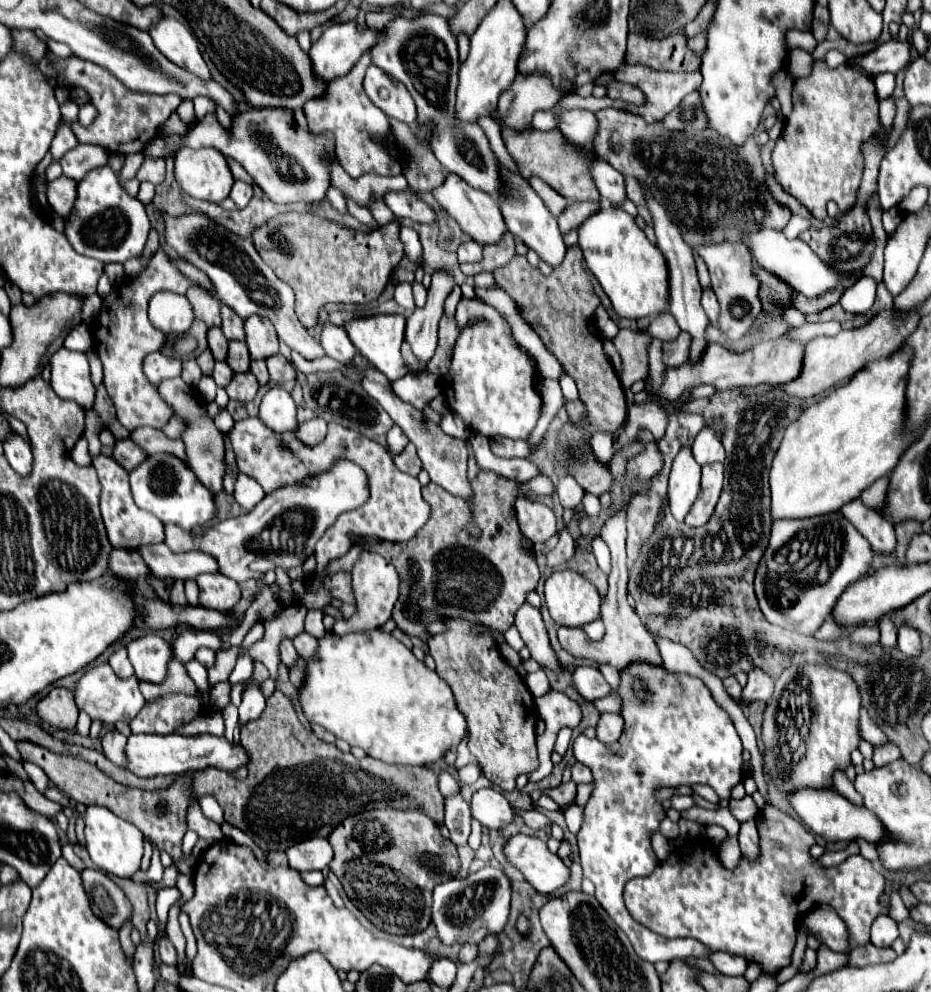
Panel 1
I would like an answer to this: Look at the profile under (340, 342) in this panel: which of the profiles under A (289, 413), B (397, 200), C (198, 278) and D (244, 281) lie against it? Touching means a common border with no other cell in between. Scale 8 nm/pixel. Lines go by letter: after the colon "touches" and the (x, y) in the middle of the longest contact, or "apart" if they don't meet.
A: apart
B: apart
C: apart
D: touches (322, 348)

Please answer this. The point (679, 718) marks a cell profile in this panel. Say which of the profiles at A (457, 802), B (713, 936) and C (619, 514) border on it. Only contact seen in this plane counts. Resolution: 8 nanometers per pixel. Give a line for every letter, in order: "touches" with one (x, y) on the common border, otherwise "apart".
A: apart
B: touches (647, 926)
C: touches (642, 663)

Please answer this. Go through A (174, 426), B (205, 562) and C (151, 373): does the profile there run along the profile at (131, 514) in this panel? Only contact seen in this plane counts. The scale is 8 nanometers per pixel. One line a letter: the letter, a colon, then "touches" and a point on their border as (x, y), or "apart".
A: apart
B: touches (149, 544)
C: apart

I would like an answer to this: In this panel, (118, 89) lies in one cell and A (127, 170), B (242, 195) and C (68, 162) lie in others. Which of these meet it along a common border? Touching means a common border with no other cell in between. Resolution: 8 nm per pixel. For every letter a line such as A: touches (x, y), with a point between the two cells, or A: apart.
A: touches (134, 153)
B: apart
C: touches (96, 144)

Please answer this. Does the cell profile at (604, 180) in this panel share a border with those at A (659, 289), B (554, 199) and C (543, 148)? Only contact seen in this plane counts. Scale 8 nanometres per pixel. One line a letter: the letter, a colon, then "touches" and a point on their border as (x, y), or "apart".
A: touches (608, 204)
B: apart
C: touches (594, 182)

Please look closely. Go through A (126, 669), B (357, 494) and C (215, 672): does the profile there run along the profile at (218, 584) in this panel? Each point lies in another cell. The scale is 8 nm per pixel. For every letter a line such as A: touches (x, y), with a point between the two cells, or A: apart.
A: apart
B: touches (229, 577)
C: apart

